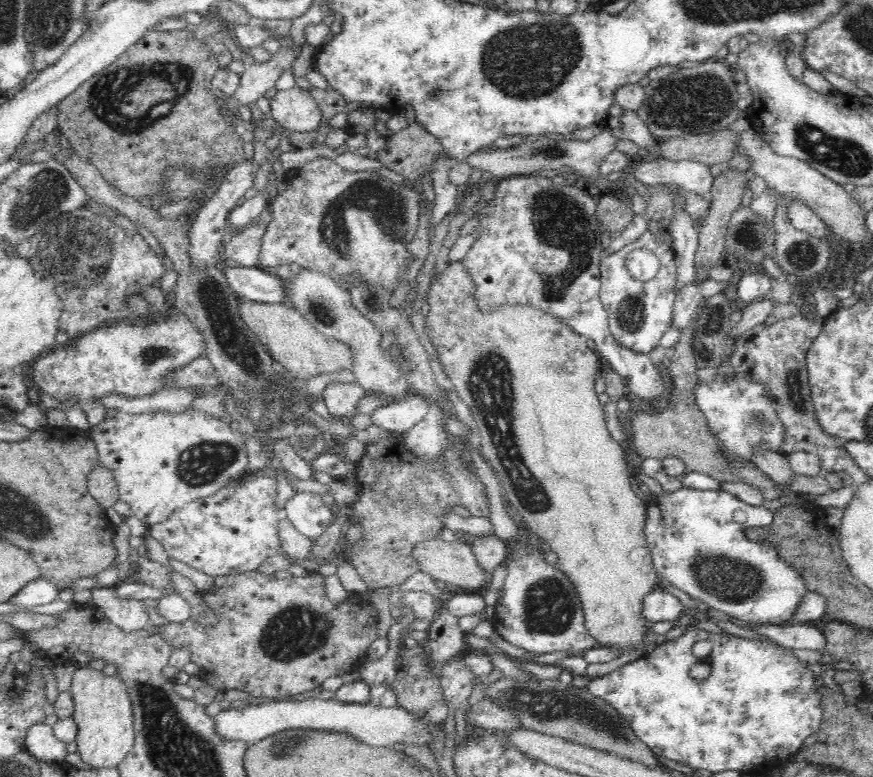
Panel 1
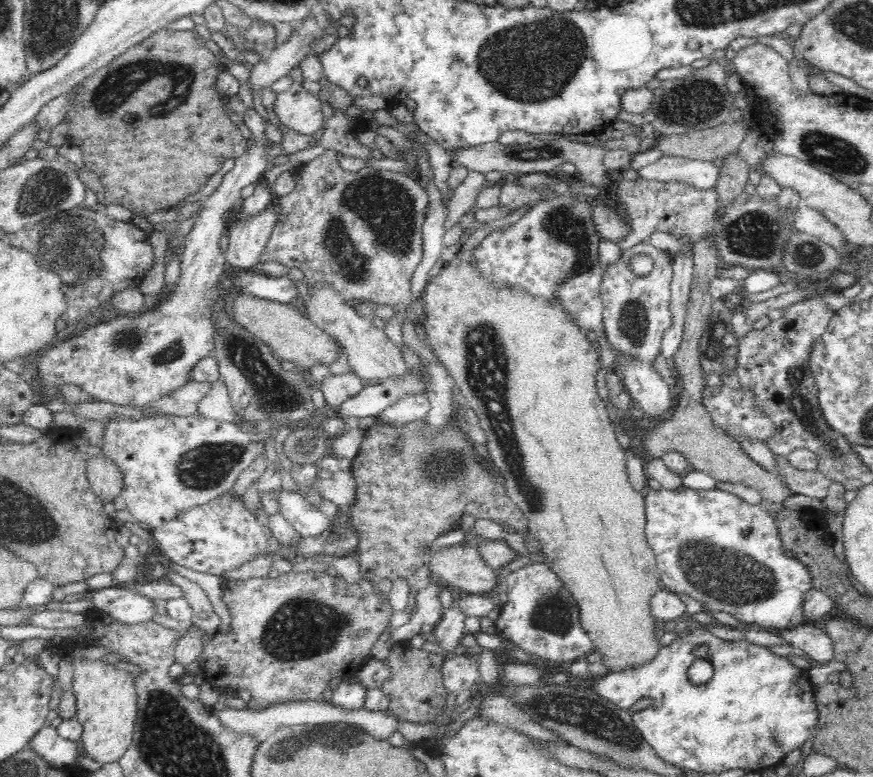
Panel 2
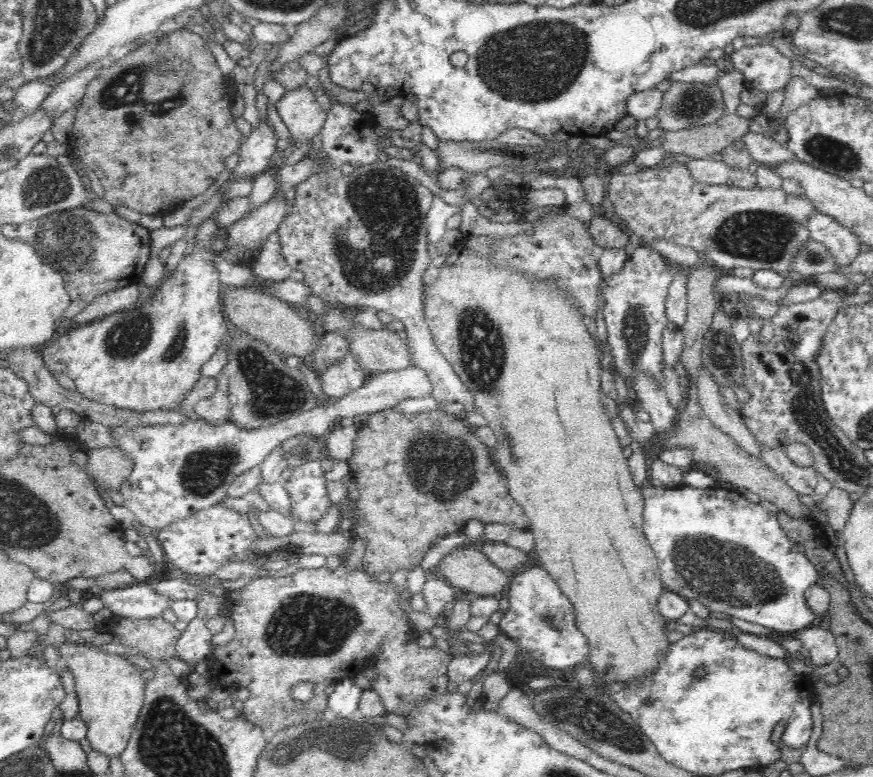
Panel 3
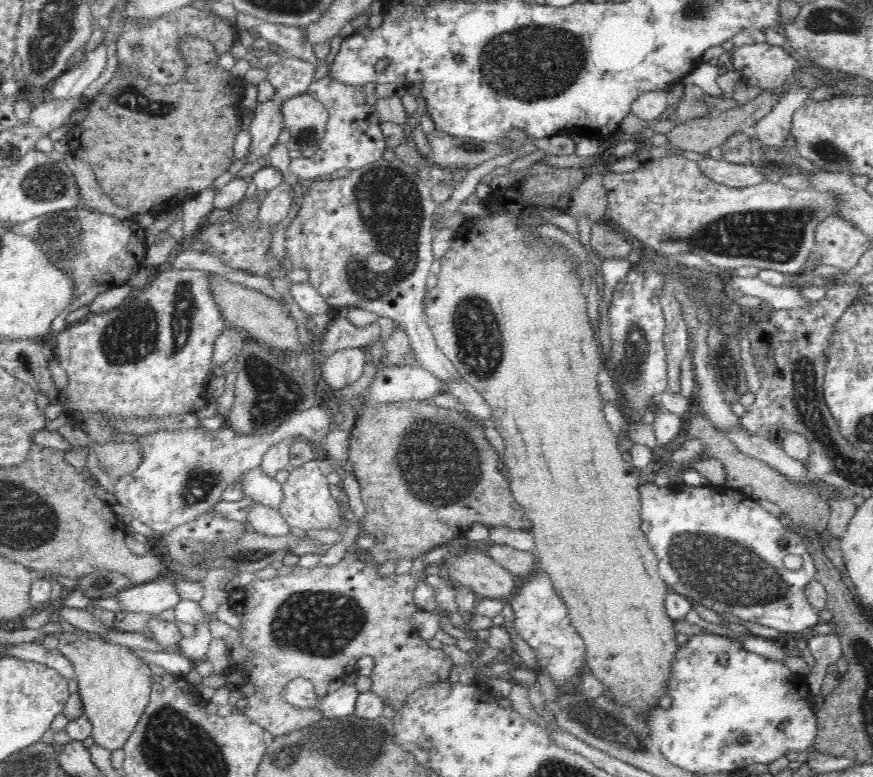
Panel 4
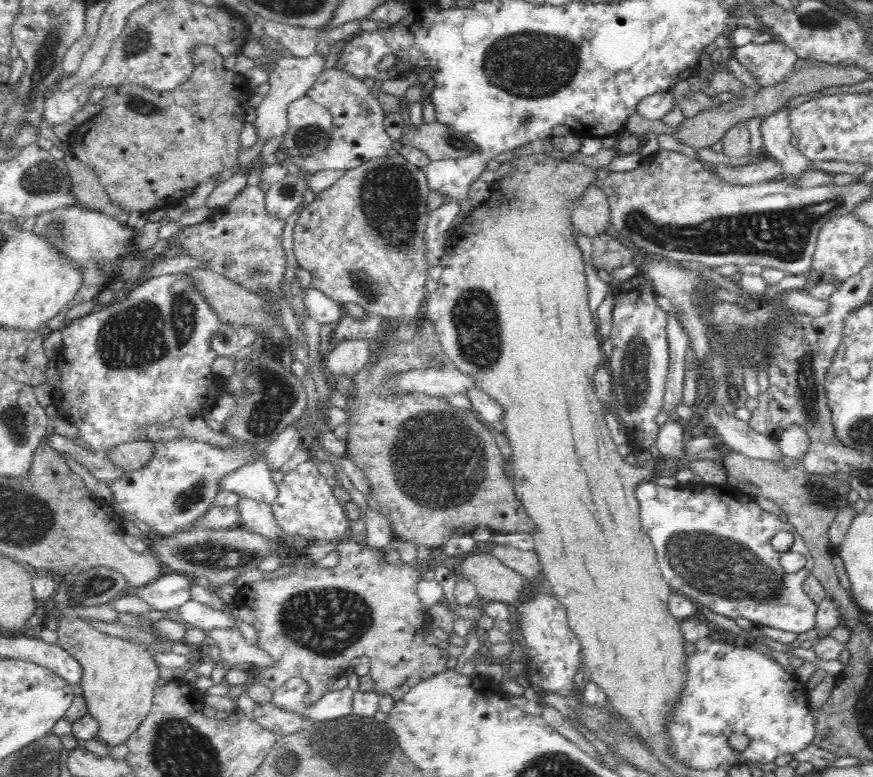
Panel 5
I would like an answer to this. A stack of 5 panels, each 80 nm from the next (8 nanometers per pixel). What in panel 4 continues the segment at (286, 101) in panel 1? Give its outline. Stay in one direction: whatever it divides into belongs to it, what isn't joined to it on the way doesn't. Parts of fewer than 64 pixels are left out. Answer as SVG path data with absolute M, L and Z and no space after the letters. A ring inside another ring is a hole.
M307 92L294 96L282 106L284 123L290 132L288 151L304 151L314 142L320 143L326 132L329 112Z

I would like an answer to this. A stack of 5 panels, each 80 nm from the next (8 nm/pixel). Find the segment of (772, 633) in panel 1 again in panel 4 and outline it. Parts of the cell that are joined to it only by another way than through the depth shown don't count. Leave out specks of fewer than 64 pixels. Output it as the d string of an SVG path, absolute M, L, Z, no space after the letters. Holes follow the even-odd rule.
M830 633L829 635L817 634L807 642L816 662L812 672L806 677L807 691L813 697L820 694L820 686L822 686L822 682L828 672L827 669L844 656L844 651L839 635L836 633Z

